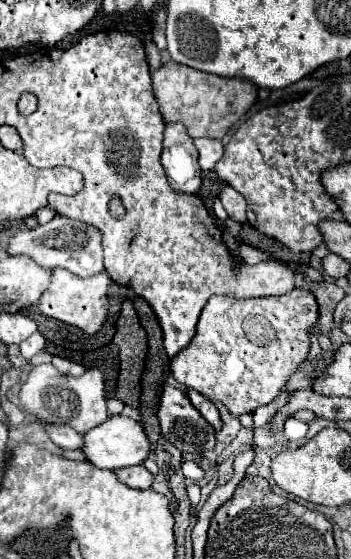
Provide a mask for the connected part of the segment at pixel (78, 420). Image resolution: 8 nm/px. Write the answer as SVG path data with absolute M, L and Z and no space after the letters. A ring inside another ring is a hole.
M52 363L38 365L30 371L28 381L20 389L20 401L28 413L32 413L38 421L64 421L78 433L86 433L88 429L104 423L108 419L106 397L104 397L104 381L98 369L88 369L80 377L68 377L58 373Z

